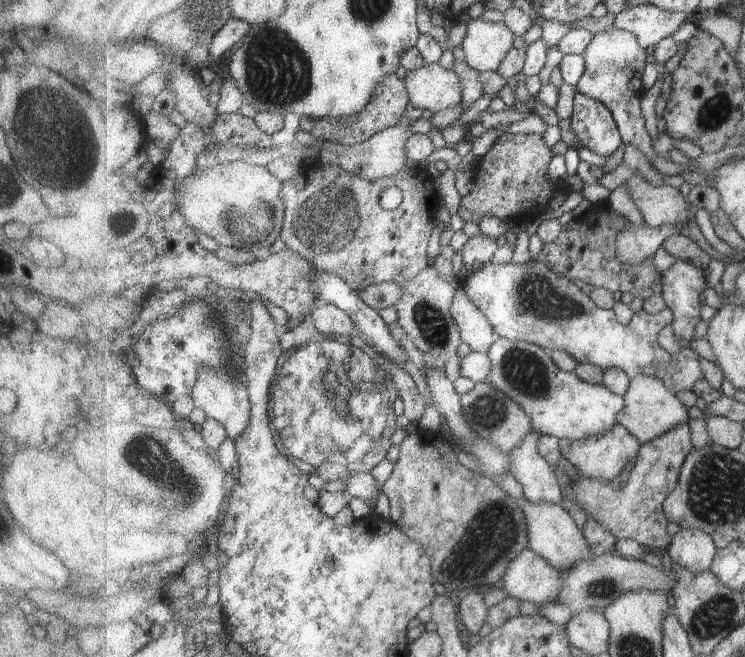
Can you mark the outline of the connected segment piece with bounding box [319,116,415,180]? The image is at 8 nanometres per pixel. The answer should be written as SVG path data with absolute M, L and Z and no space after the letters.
M405 116L399 125L384 129L378 134L371 136L366 142L357 145L339 145L322 141L320 145L321 159L319 162L343 168L346 172L357 174L367 180L378 180L384 177L396 176L405 170L408 157L406 156L405 144L413 133L410 130L411 121Z

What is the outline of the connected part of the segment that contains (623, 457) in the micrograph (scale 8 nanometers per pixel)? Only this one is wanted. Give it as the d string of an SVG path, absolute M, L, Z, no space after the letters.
M620 423L611 432L591 436L584 440L571 441L568 439L560 440L560 452L586 478L603 480L613 483L619 479L623 468L631 461L637 461L643 442L636 438L625 426Z

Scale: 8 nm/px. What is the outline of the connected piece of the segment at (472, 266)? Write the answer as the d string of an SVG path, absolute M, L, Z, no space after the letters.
M480 233L466 242L461 250L466 276L476 274L490 264L498 249L495 241L495 238Z

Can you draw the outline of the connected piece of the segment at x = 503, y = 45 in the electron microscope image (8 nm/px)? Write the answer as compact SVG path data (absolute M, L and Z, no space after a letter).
M473 19L461 44L465 62L480 72L501 70L516 35L504 23Z

